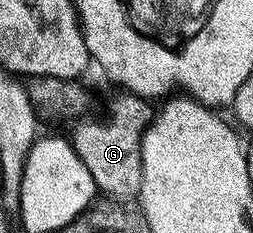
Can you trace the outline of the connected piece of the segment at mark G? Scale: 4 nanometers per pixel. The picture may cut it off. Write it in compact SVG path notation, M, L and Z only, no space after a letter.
M117 94L109 104L110 116L106 120L89 120L85 118L71 135L73 148L79 154L83 166L91 170L95 178L98 193L114 200L132 201L140 197L143 183L143 162L141 161L141 138L143 124L137 119L141 112L137 109L138 101L129 94Z

